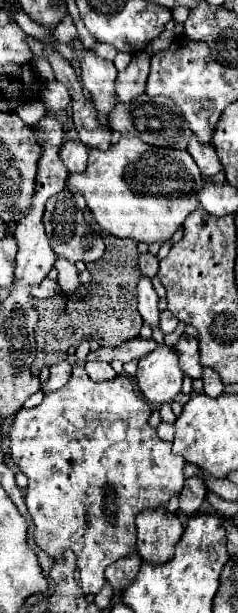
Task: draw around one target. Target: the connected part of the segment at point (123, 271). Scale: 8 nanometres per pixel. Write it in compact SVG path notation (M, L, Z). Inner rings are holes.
M104 230L102 238L106 244L106 270L94 268L92 282L78 286L74 296L60 294L48 300L36 300L40 316L36 324L38 354L31 366L36 376L39 376L40 368L65 360L68 348L78 346L82 340L96 340L100 346L122 346L140 334L142 318L136 310L136 284L140 280L136 242L116 238Z

